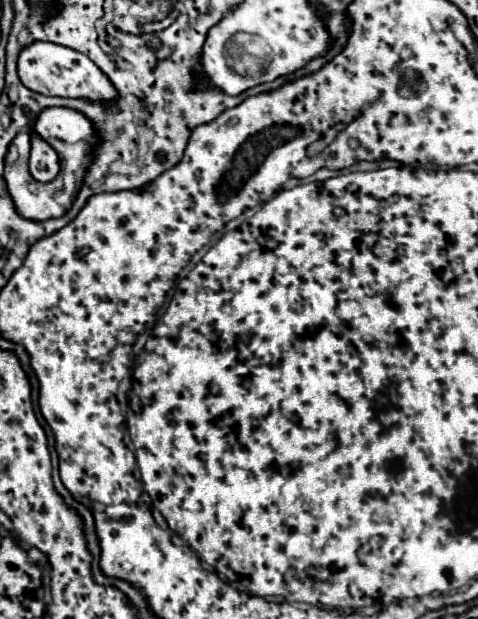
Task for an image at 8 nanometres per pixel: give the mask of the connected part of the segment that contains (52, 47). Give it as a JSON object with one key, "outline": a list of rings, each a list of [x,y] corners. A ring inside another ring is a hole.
{"outline":[[[33,42],[31,46],[23,48],[23,52],[19,54],[19,78],[29,90],[45,96],[85,98],[89,102],[109,104],[113,104],[119,98],[111,80],[85,54],[51,42]]]}

